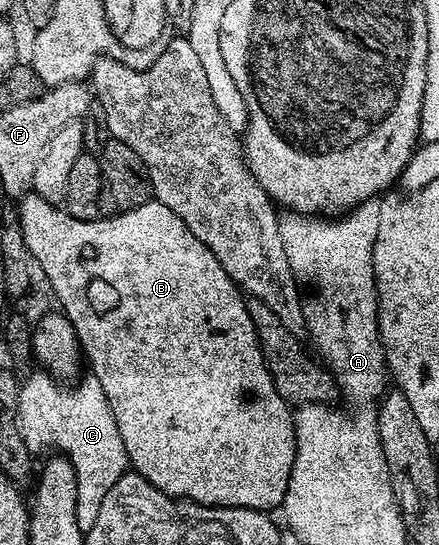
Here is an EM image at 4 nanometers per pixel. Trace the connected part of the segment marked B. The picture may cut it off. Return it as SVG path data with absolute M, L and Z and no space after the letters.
M31 191L26 194L18 202L19 213L17 212L17 220L23 238L27 244L27 250L31 252L31 260L41 272L47 276L47 281L51 284L51 289L55 292L55 297L59 300L58 308L64 317L69 318L73 323L73 331L79 340L79 347L82 356L91 364L89 369L90 376L95 377L101 383L101 391L105 391L105 399L109 403L109 407L113 411L113 419L117 419L117 431L121 431L121 443L125 443L125 451L130 468L144 477L149 483L153 483L153 487L157 487L165 495L170 497L182 497L185 501L196 501L199 505L211 505L215 509L257 509L260 511L278 510L285 499L285 491L289 487L289 475L293 471L293 459L295 458L295 419L293 416L292 406L285 399L281 399L281 395L277 391L277 387L271 378L271 372L267 370L267 364L263 358L263 352L259 346L259 340L255 334L253 327L253 319L249 319L249 311L247 310L247 302L244 294L238 285L232 281L231 276L225 271L225 267L221 267L221 263L217 263L217 259L213 255L213 251L209 251L209 247L205 247L205 243L201 243L201 239L197 239L197 235L193 235L193 231L189 231L189 227L185 227L185 223L181 223L181 219L177 219L177 215L173 215L173 211L169 211L169 207L165 207L160 201L149 200L141 207L137 207L133 211L125 211L114 215L103 215L93 221L82 221L73 215L67 213L66 208L51 205L45 198L39 196L38 193Z

